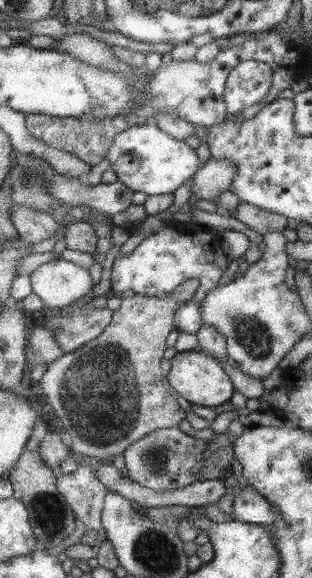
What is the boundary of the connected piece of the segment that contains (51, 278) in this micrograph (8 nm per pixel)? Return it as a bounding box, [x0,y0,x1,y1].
[31,260,94,307]

